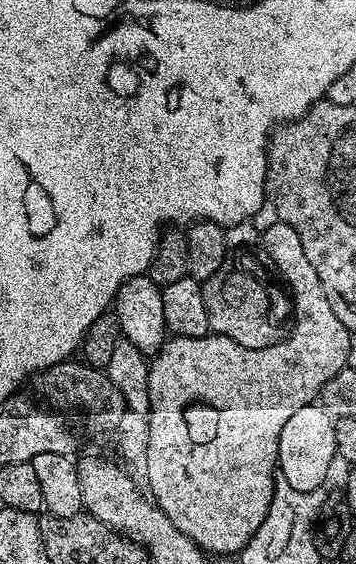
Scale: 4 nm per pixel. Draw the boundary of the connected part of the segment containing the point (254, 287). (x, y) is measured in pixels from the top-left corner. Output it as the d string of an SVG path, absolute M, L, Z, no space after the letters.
M224 264L212 277L202 282L205 311L209 311L209 327L217 337L228 337L241 347L264 349L281 339L279 325L271 321L271 297L267 289L251 274L247 265Z

